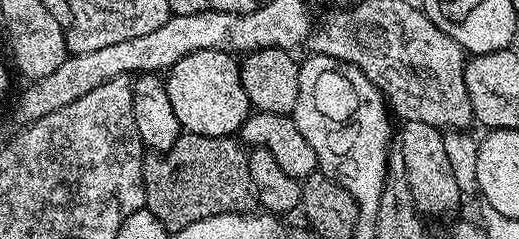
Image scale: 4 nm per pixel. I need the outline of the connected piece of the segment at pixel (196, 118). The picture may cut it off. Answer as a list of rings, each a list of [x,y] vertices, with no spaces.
[[[224,49],[196,50],[180,57],[165,77],[172,110],[187,132],[205,136],[234,136],[252,111],[252,105],[242,81],[239,61]]]

